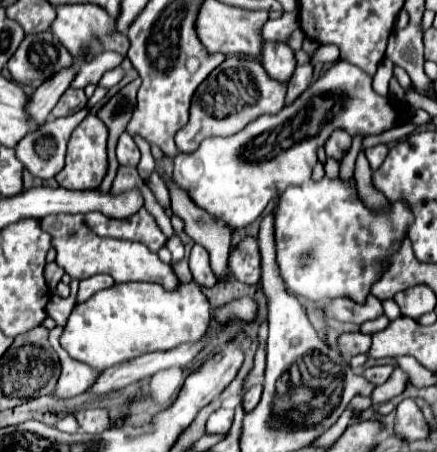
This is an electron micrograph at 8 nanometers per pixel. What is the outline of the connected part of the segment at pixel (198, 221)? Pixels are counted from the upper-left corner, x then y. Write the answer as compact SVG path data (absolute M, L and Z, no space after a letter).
M174 182L170 188L170 200L172 210L186 222L186 234L210 252L210 264L214 268L216 278L230 276L230 272L226 270L226 260L230 252L232 230L228 230L222 222L214 222L206 212L196 208L188 194L184 190L178 190Z

